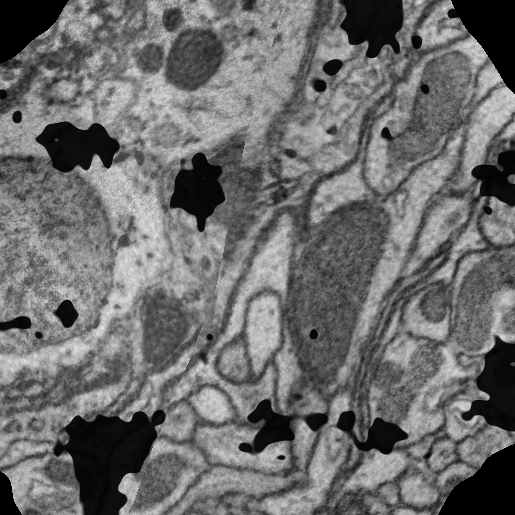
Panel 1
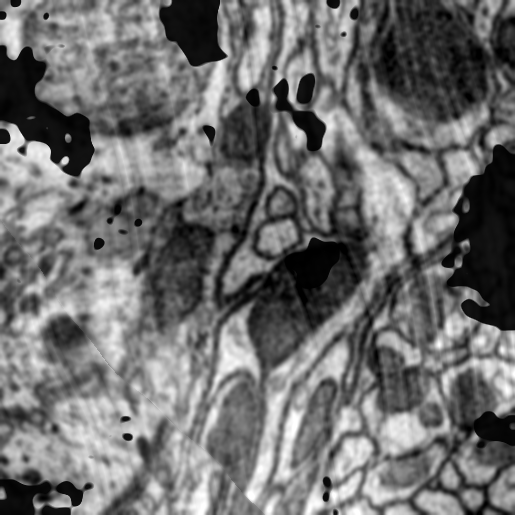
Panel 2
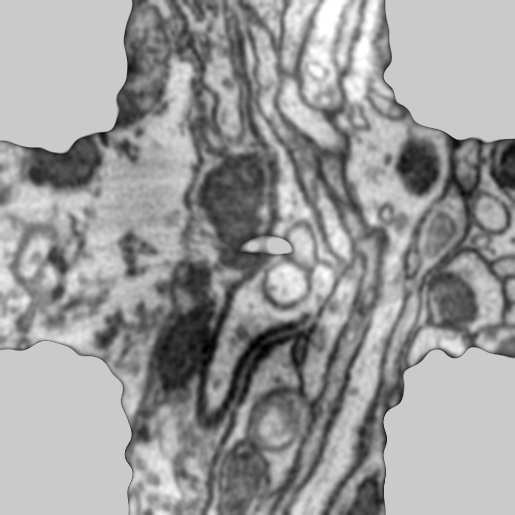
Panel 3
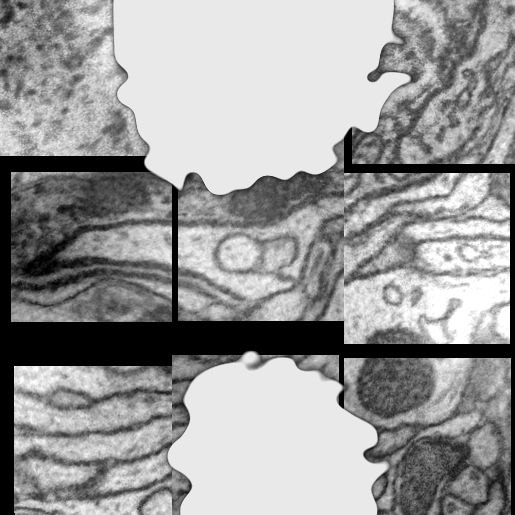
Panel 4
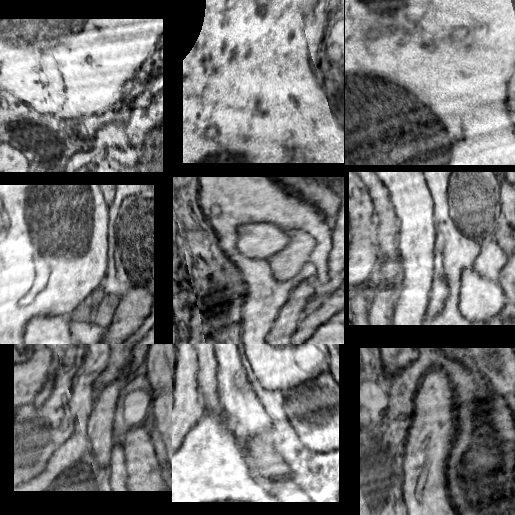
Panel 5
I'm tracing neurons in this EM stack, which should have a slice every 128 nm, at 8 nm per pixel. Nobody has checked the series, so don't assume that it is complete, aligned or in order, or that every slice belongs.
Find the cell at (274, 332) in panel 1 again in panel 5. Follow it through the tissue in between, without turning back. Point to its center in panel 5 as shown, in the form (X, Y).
(262, 241)

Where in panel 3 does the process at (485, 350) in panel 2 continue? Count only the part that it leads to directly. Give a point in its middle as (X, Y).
(514, 316)

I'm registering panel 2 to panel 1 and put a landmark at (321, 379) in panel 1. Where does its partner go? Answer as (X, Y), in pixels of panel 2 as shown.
(360, 250)

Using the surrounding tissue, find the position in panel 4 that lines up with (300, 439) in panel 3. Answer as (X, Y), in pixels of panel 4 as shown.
(126, 383)

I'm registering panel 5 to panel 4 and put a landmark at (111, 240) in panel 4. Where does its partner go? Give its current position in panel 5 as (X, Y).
(418, 485)

